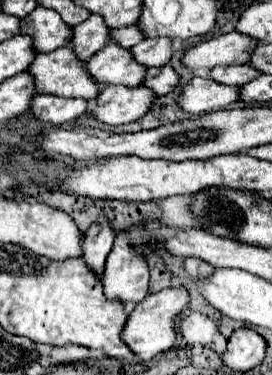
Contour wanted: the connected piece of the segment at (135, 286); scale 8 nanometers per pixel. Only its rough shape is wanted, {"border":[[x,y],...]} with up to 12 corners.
{"border":[[117,234],[103,272],[109,300],[141,302],[149,270]]}

